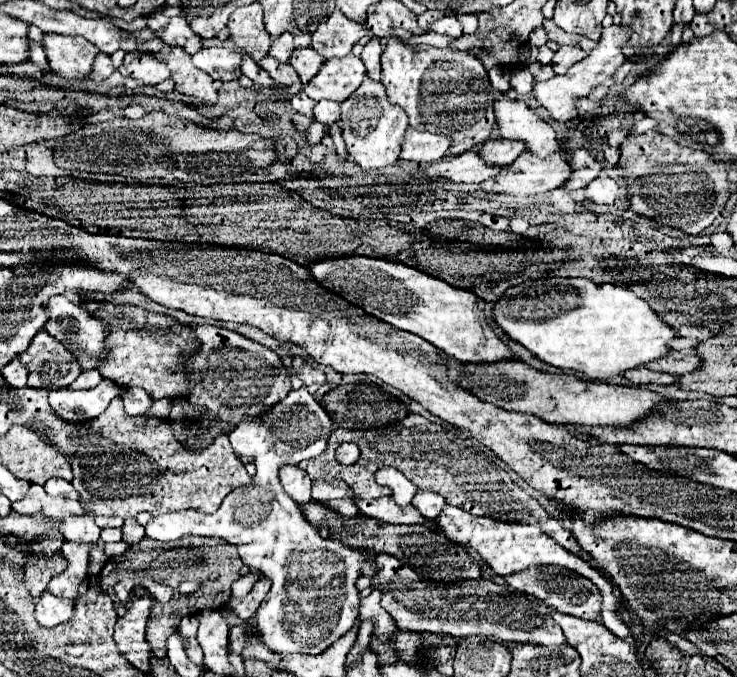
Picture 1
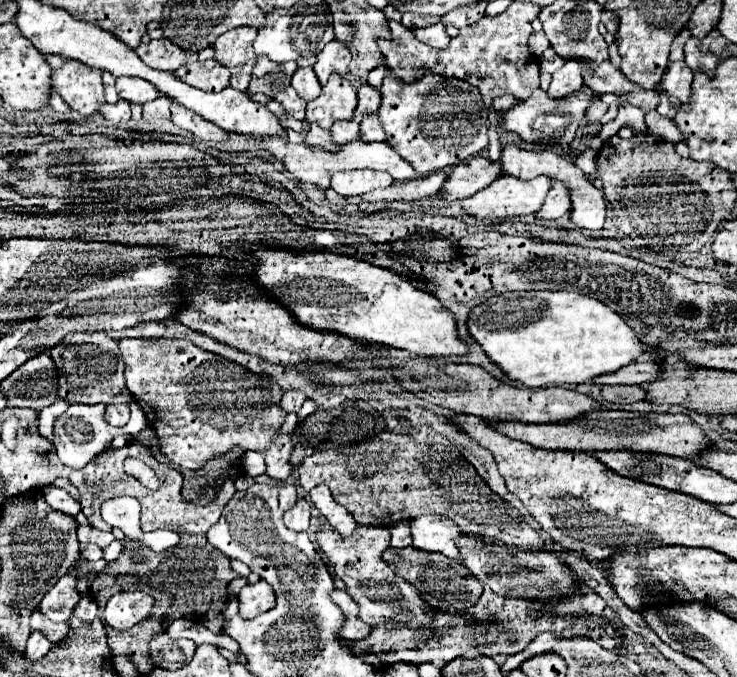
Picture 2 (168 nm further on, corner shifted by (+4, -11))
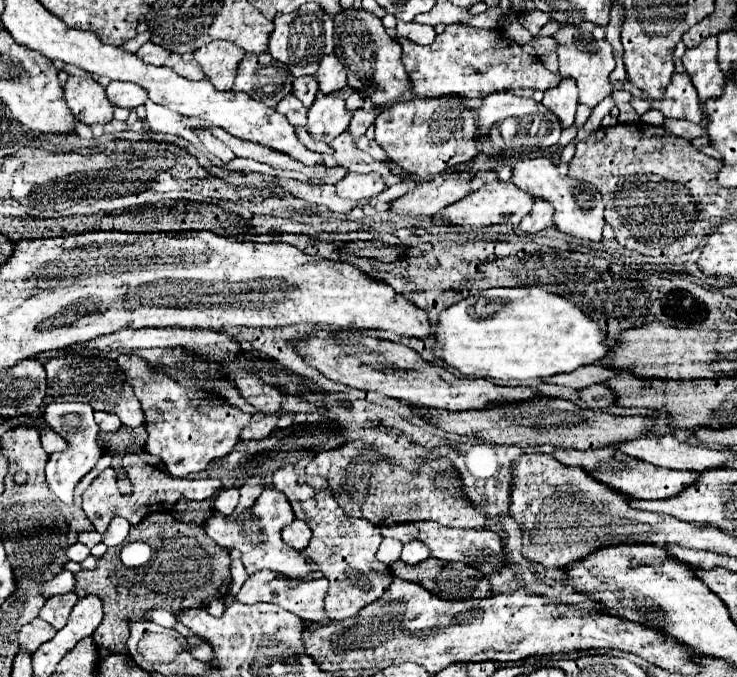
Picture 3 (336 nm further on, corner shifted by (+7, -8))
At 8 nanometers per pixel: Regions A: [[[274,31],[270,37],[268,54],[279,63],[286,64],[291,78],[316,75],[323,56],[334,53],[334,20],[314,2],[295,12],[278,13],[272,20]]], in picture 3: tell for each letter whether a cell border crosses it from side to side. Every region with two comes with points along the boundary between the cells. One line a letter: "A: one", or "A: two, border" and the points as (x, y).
A: one

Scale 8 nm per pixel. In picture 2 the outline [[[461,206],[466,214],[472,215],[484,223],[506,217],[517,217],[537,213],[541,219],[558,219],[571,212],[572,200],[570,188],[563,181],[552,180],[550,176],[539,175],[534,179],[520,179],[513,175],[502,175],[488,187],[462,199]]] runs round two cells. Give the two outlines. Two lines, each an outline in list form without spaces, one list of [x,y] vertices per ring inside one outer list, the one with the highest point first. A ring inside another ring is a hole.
[[[502,175],[494,180],[488,187],[462,199],[461,206],[466,214],[472,215],[484,223],[506,217],[517,217],[537,213],[546,200],[547,193],[552,188],[553,180],[550,176],[539,175],[534,179],[520,179],[513,175]]]
[[[553,180],[552,188],[537,214],[541,219],[555,220],[571,212],[571,207],[570,188],[563,181]]]

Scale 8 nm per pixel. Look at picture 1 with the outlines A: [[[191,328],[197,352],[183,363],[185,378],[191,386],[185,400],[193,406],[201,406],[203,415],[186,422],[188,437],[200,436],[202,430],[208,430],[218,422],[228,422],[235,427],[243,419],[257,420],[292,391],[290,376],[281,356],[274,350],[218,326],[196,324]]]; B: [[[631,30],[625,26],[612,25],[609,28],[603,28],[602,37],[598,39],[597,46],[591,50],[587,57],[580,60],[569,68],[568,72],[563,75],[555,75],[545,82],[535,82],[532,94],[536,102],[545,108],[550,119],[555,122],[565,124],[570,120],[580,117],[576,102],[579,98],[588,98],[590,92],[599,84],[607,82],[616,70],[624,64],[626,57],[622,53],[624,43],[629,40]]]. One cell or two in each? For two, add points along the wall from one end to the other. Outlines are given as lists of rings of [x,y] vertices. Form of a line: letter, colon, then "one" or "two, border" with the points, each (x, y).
A: one
B: one

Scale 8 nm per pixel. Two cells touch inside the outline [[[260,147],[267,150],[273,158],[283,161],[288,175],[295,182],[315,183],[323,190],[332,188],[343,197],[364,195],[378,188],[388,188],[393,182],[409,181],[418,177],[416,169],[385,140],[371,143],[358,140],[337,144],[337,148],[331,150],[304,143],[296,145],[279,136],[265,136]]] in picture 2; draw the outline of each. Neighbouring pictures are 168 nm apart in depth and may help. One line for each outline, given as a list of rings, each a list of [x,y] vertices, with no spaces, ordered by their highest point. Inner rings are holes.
[[[265,136],[260,147],[267,150],[273,158],[284,162],[286,171],[295,182],[315,183],[317,187],[323,190],[331,188],[331,176],[336,172],[355,170],[355,169],[375,169],[386,171],[392,175],[395,182],[409,181],[418,177],[416,169],[401,157],[394,147],[385,140],[383,142],[364,143],[363,141],[354,141],[346,144],[337,144],[335,150],[322,148],[315,145],[298,145],[283,140],[279,136]]]
[[[355,169],[332,174],[330,186],[343,197],[364,195],[378,188],[388,188],[395,179],[386,171]]]

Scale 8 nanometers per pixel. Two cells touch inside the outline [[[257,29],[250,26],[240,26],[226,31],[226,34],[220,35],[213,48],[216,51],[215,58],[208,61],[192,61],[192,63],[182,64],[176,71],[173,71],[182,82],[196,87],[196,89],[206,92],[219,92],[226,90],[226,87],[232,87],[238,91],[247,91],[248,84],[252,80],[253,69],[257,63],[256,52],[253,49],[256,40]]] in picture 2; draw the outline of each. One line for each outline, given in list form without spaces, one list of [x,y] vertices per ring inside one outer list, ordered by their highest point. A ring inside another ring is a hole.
[[[240,26],[226,31],[213,44],[215,61],[230,68],[229,87],[238,91],[246,92],[252,80],[253,69],[259,58],[253,49],[256,36],[257,29]]]
[[[215,58],[208,61],[185,62],[173,71],[173,74],[191,87],[206,92],[226,90],[231,77],[230,68],[215,61]]]

